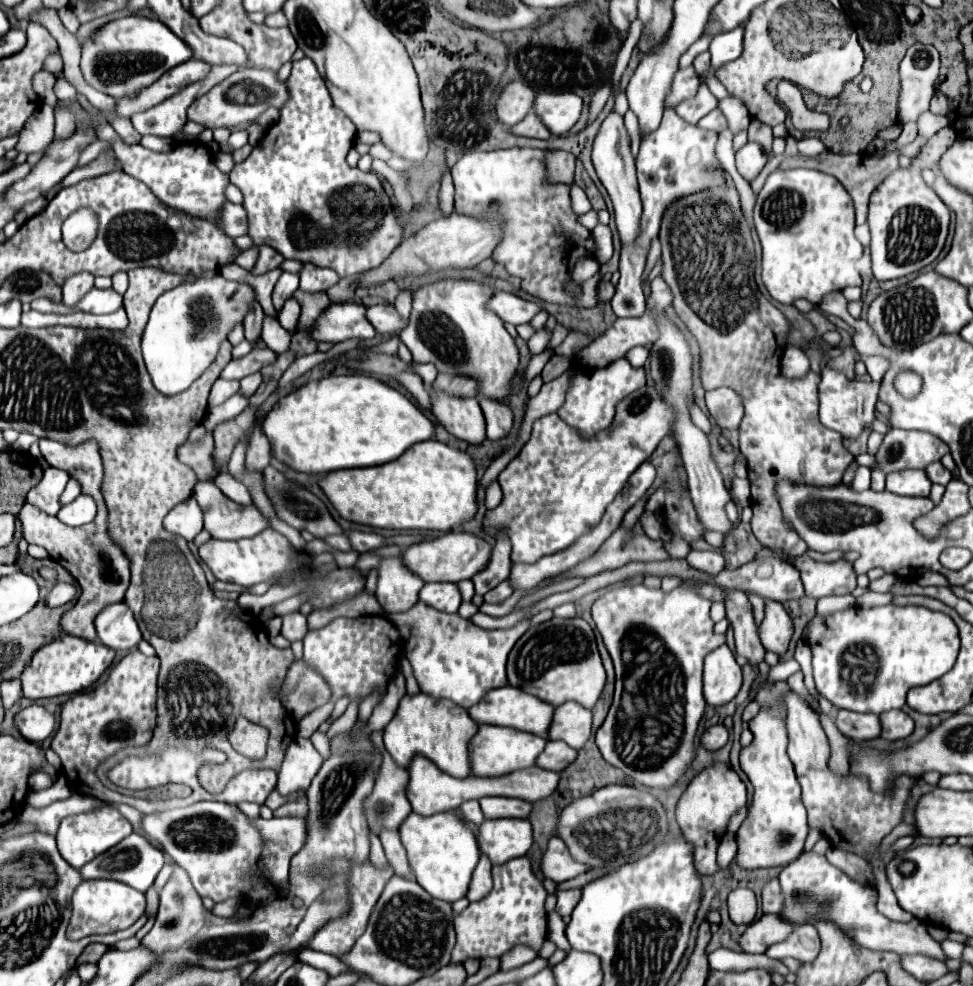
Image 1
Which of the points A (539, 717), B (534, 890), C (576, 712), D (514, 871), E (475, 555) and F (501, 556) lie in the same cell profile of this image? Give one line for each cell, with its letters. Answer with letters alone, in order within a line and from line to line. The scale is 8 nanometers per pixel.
A
B D
C
E
F

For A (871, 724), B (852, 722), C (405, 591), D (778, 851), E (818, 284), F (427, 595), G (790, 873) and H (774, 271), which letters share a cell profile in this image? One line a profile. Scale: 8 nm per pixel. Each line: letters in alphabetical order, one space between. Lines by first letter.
A B
C
D
E H
F
G

